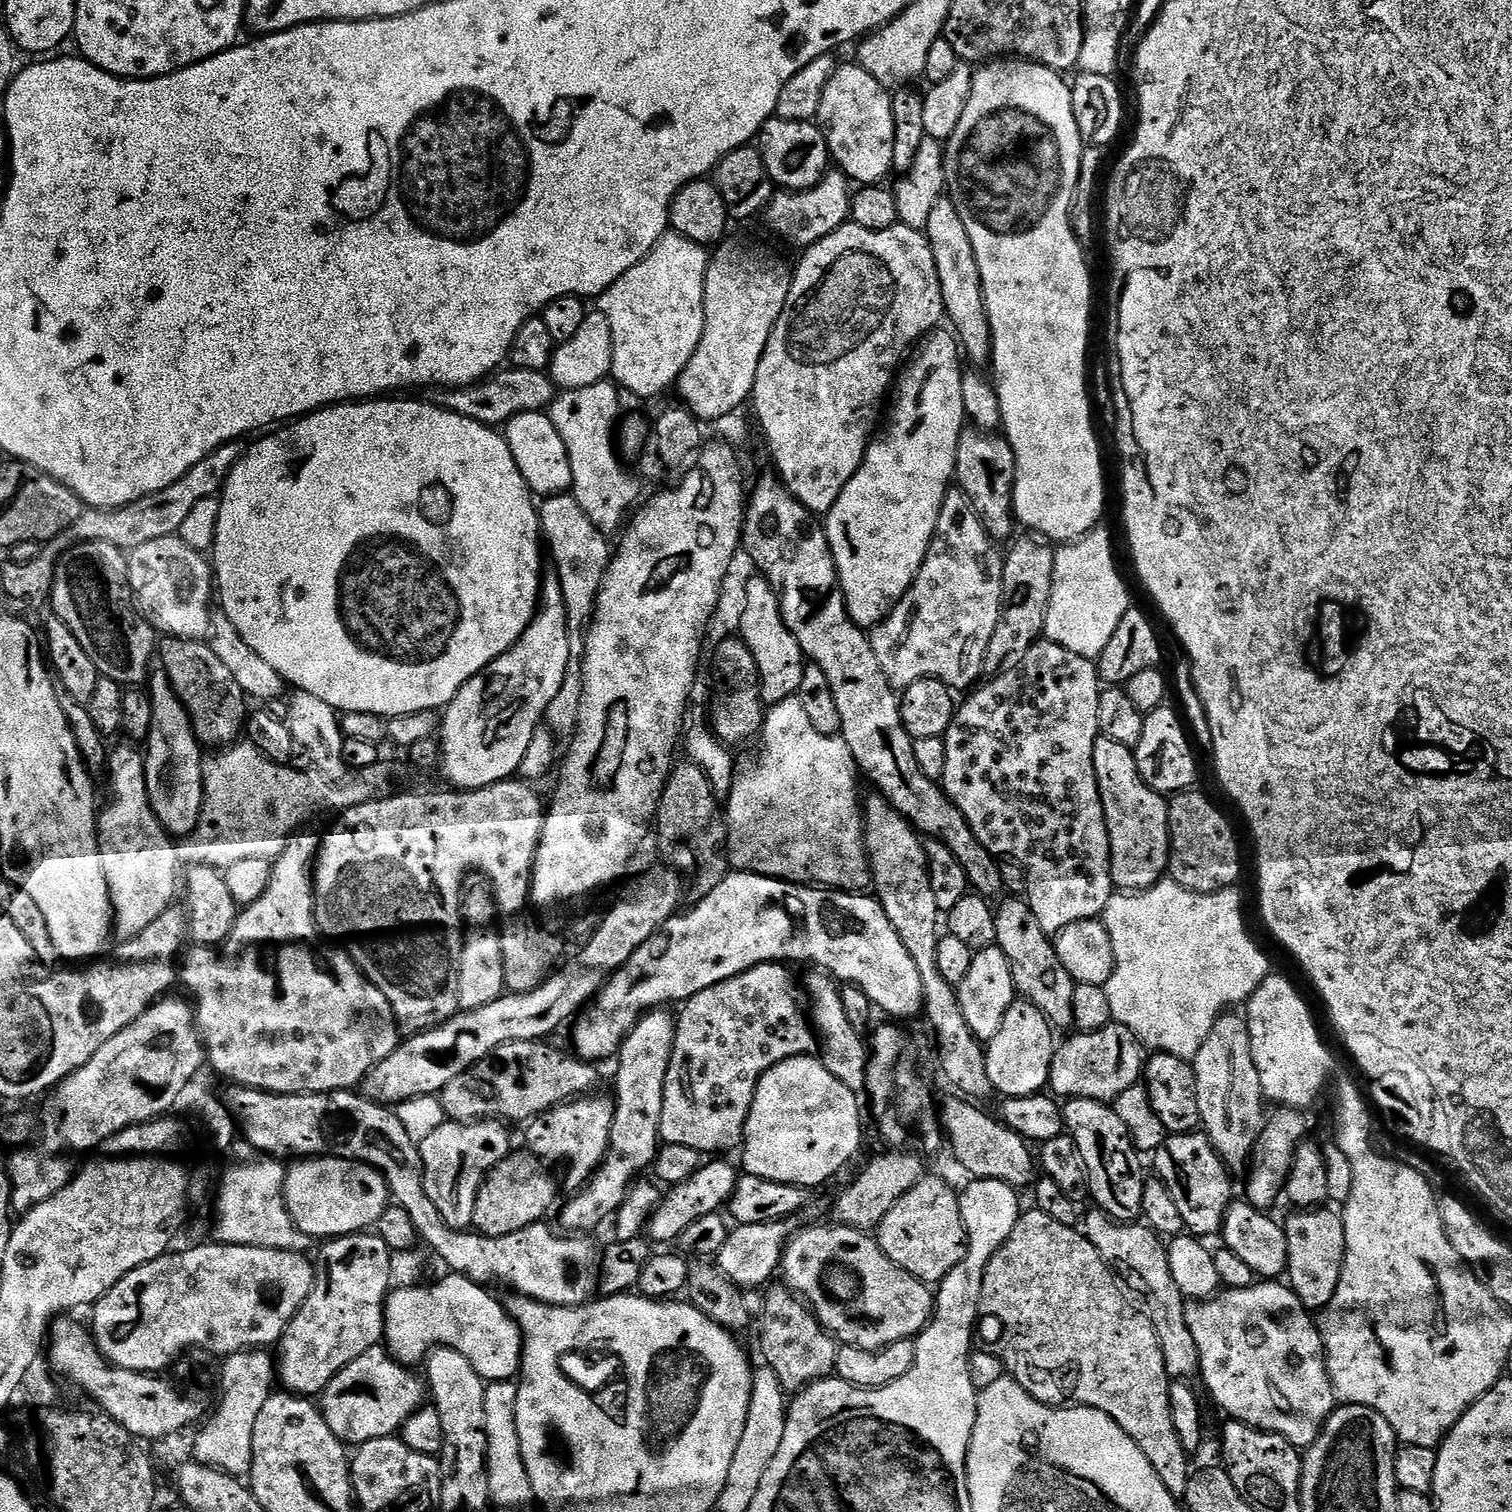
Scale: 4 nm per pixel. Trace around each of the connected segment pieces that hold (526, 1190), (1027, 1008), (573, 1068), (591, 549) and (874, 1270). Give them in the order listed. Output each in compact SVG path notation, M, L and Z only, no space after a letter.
M527 1150L509 1154L485 1178L474 1202L472 1228L482 1236L505 1236L531 1224L541 1223L556 1200L556 1184L558 1188L557 1177L555 1180L547 1170L545 1161Z
M1017 999L1016 1003L1010 1006L1010 1010L1006 1010L1006 1018L1002 1018L1002 1030L998 1030L998 1034L994 1034L994 1038L987 1041L984 1049L986 1071L993 1089L997 1093L1001 1092L1001 1097L1035 1096L1049 1087L1050 1066L1058 1047L1058 1040L1055 1040L1052 1034L1054 1027L1051 1021L1047 1020L1042 1010L1038 1010L1038 1006L1034 1006L1029 1000Z
M545 1041L504 1043L448 1082L440 1093L445 1115L459 1123L498 1119L525 1123L556 1104L593 1093L600 1078L593 1063L566 1055Z
M560 493L556 496L545 497L538 506L540 513L541 533L543 534L547 549L552 552L554 571L559 574L559 582L562 583L562 594L566 601L567 629L569 630L570 657L566 664L566 676L558 695L550 702L545 712L545 725L557 737L571 737L575 733L578 710L581 706L582 690L584 689L584 658L585 644L588 632L592 627L592 616L596 611L597 594L611 564L612 546L608 544L607 535L602 533L594 522L590 521L586 512L580 506L571 493Z
M835 1222L824 1224L821 1228L803 1228L793 1235L784 1250L782 1280L799 1299L807 1303L816 1315L816 1321L840 1344L876 1352L899 1340L913 1339L923 1332L934 1315L933 1289L902 1270L902 1266L890 1262L879 1243L868 1237L871 1235L867 1231L846 1228Z

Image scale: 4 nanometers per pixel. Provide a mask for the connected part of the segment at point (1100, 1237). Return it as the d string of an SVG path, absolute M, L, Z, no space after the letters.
M1085 1211L1082 1216L1084 1235L1109 1265L1125 1264L1126 1267L1133 1268L1137 1278L1144 1283L1144 1288L1148 1291L1146 1311L1154 1326L1154 1334L1158 1334L1158 1346L1162 1346L1162 1362L1166 1362L1169 1377L1176 1382L1188 1382L1199 1377L1198 1345L1194 1342L1194 1334L1190 1334L1190 1326L1186 1326L1186 1297L1178 1290L1174 1274L1170 1274L1168 1250L1160 1233L1149 1228L1144 1222L1121 1222L1102 1211L1091 1211Z

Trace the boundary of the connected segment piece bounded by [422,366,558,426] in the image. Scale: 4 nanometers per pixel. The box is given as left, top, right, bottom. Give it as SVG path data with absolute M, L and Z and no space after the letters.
M511 366L501 367L483 380L467 384L461 388L445 389L437 386L423 389L422 396L427 403L439 408L449 408L454 414L462 414L462 418L477 420L480 424L503 426L514 414L539 412L547 409L558 395L547 371L535 372Z

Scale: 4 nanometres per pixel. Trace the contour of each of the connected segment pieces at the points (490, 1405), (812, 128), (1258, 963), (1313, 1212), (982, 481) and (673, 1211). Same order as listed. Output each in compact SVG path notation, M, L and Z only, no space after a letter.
M498 1380L486 1387L486 1438L488 1439L488 1493L492 1504L500 1508L524 1508L533 1503L530 1478L520 1457L516 1425L516 1384Z
M768 120L760 129L758 147L773 185L789 192L805 192L830 171L826 138L815 123L807 120Z
M1165 878L1141 892L1117 891L1110 898L1110 902L1106 902L1102 923L1110 934L1110 942L1114 946L1114 970L1103 987L1106 990L1106 998L1110 998L1113 1021L1129 1028L1140 1039L1145 1049L1174 1054L1178 1058L1192 1062L1198 1054L1198 1050L1202 1049L1202 1044L1210 1034L1215 1020L1226 1010L1231 1009L1233 1007L1231 1004L1243 1005L1248 1001L1254 994L1254 990L1270 975L1268 960L1264 957L1263 950L1252 941L1252 936L1248 933L1247 926L1244 925L1244 912L1240 909L1240 896L1236 891L1235 887L1231 887L1217 892L1191 892L1178 882Z
M1321 1206L1307 1210L1296 1210L1289 1220L1283 1221L1286 1234L1286 1250L1288 1251L1287 1283L1292 1293L1300 1299L1302 1306L1309 1310L1323 1310L1336 1296L1338 1282L1342 1278L1342 1266L1346 1258L1346 1226L1343 1215L1339 1211L1331 1212L1331 1207Z
M965 426L958 438L958 454L956 455L956 475L954 480L958 487L966 494L966 498L970 498L970 506L974 506L982 526L991 534L992 539L997 542L1003 542L1003 540L1005 542L1011 541L1014 536L1012 531L1018 528L1016 514L1012 510L1014 482L1016 481L1016 459L1007 436L997 434L996 432L984 432L981 428L975 426Z
M716 1158L713 1164L705 1163L692 1177L681 1184L673 1184L663 1193L652 1215L648 1217L646 1236L649 1241L657 1240L660 1244L679 1241L682 1230L690 1226L690 1222L698 1222L698 1218L717 1215L732 1197L738 1169L727 1164L727 1159Z

